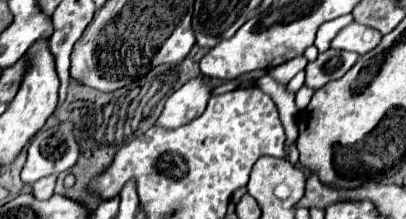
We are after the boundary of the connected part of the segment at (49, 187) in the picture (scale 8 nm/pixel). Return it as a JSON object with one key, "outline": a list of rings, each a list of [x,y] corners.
{"outline":[[[47,176],[47,178],[41,178],[33,184],[33,194],[41,200],[49,198],[53,194],[53,188],[55,188],[55,176]]]}

